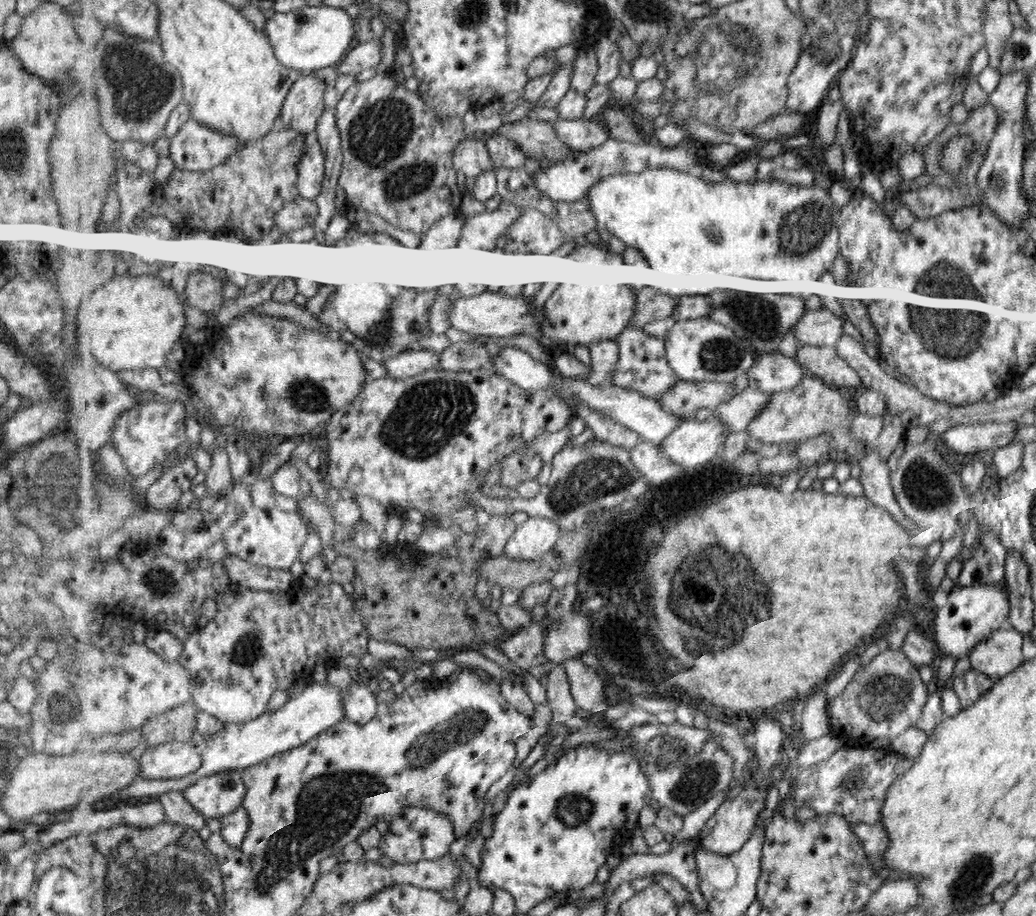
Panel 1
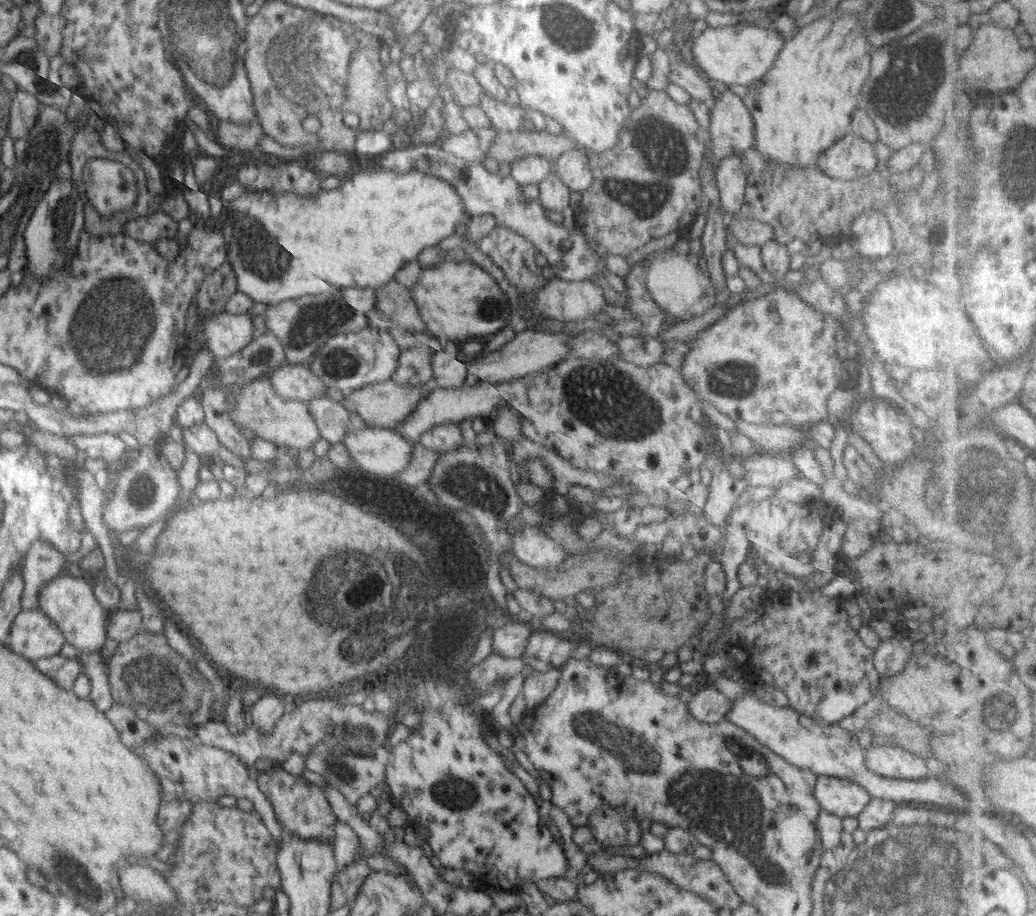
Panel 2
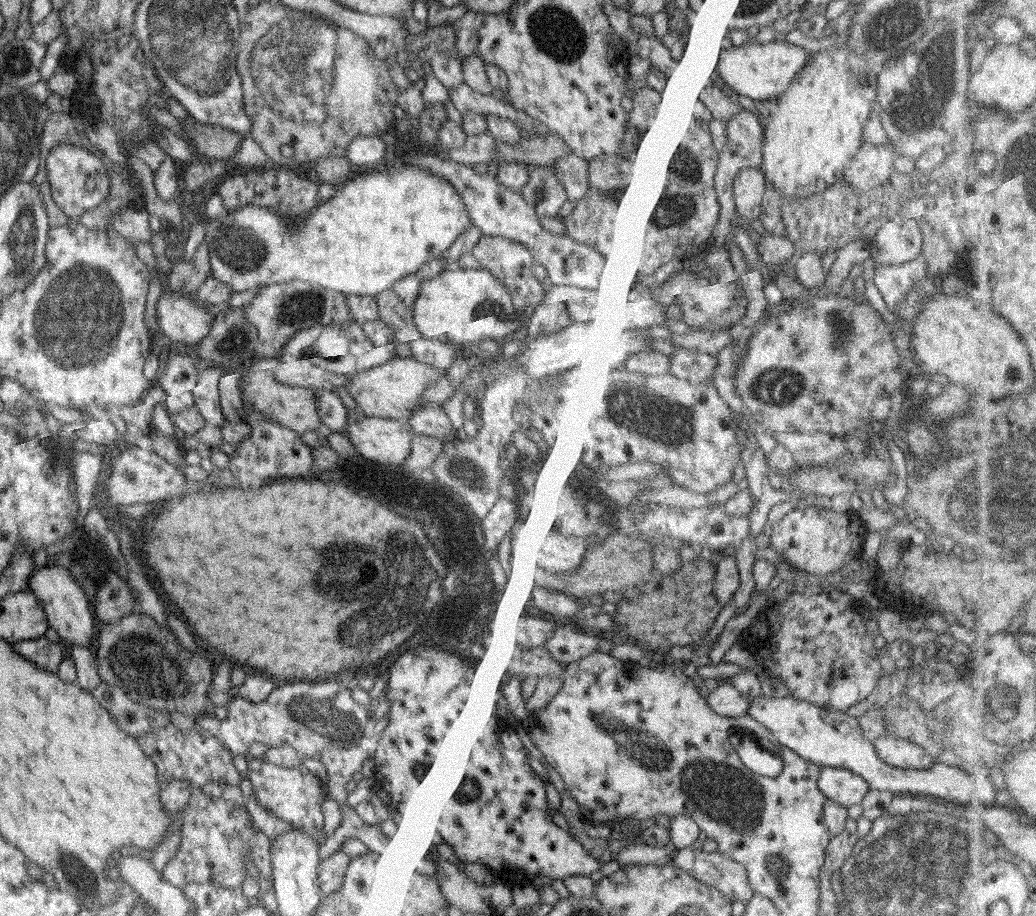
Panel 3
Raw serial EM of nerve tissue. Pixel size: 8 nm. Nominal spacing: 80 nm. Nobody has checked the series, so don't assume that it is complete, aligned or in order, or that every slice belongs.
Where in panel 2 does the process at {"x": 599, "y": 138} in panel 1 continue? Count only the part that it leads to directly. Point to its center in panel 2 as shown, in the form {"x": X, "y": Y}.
{"x": 473, "y": 145}

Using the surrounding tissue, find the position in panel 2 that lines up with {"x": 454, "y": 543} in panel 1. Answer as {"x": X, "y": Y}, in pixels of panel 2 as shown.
{"x": 605, "y": 545}

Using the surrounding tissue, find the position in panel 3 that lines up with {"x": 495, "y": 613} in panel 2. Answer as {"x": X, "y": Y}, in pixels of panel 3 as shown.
{"x": 486, "y": 599}

